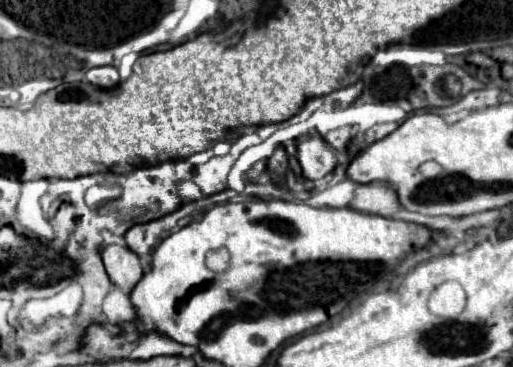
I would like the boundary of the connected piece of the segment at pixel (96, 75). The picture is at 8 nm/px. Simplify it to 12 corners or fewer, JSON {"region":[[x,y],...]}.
{"region":[[94,67],[86,79],[100,89],[120,85],[114,67]]}

